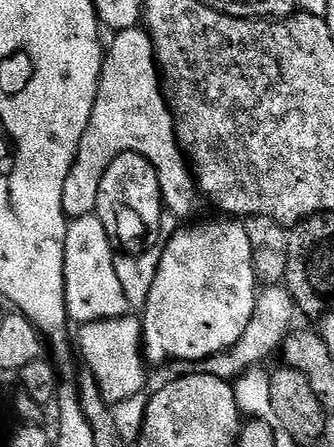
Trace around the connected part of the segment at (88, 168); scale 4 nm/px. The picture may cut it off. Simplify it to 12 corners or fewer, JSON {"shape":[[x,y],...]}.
{"shape":[[140,26],[107,45],[94,110],[63,187],[93,215],[113,157],[154,166],[163,207],[202,204]]}

